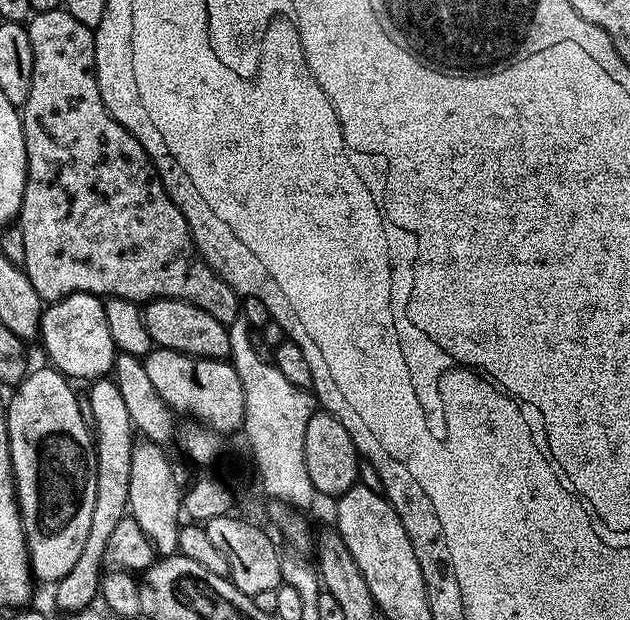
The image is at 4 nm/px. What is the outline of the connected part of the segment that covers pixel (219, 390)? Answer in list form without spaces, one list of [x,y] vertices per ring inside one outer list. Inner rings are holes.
[[[153,346],[143,356],[144,367],[151,384],[173,412],[185,411],[185,416],[199,421],[217,433],[239,432],[244,426],[246,397],[242,381],[231,362],[223,359],[201,359],[184,355],[169,347]]]

